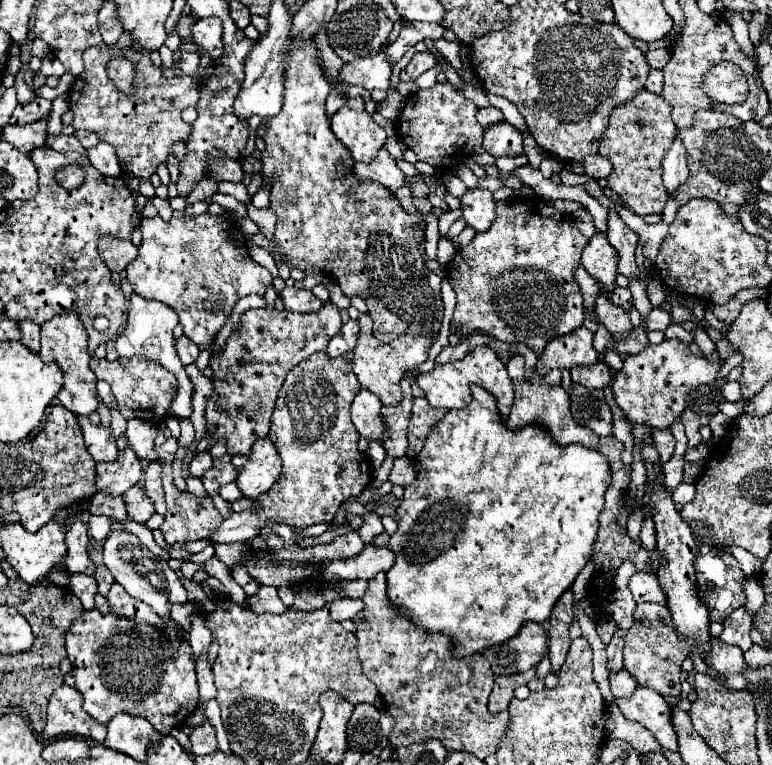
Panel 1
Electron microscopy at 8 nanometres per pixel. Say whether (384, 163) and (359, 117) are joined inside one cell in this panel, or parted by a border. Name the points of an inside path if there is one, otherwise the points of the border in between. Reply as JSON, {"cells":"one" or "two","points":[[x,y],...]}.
{"cells":"two","points":[[356,161],[366,163],[372,162],[377,157],[377,152],[384,146]]}

